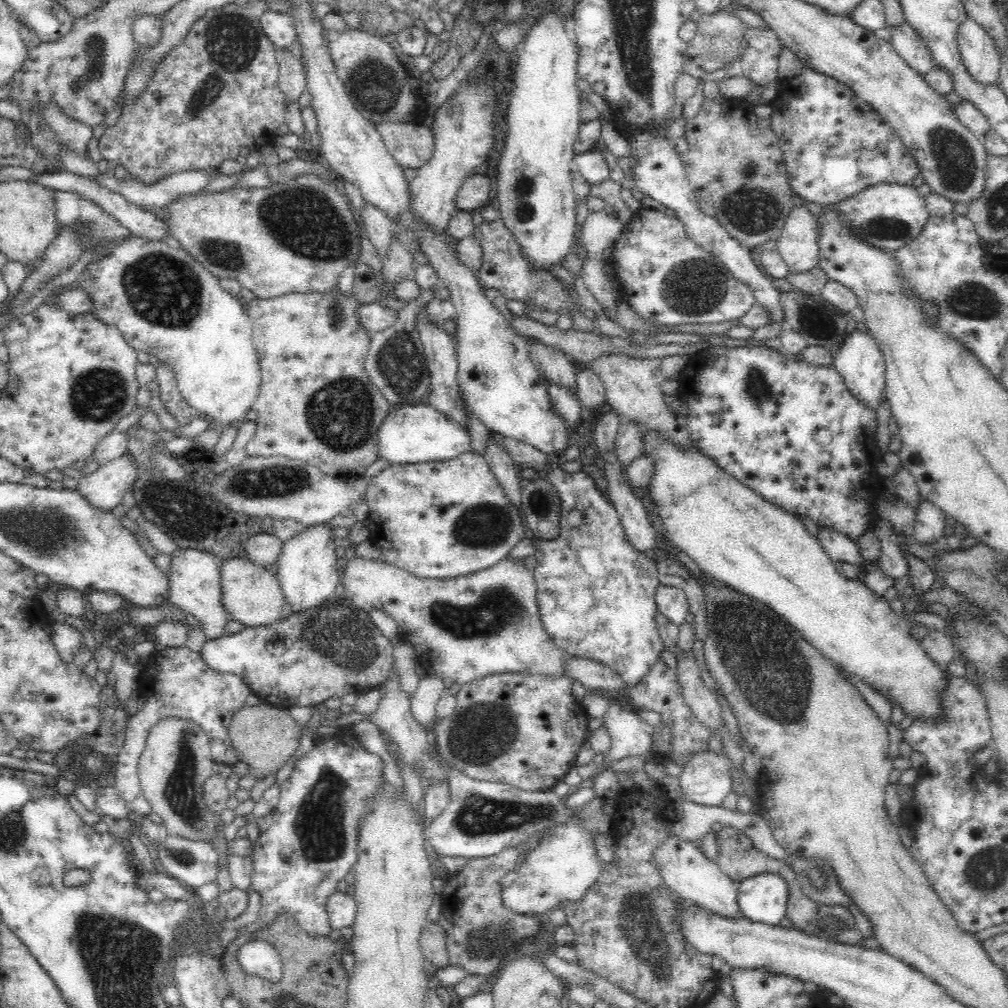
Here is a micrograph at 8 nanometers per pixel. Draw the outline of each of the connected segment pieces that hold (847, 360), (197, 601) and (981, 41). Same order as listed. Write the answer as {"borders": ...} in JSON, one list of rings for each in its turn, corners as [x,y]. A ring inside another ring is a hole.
{"borders":[[[[856,329],[844,338],[842,345],[834,351],[833,368],[842,376],[848,391],[870,409],[877,410],[885,398],[885,361],[877,343],[865,332]]],[[[196,548],[178,549],[171,554],[169,572],[168,601],[178,610],[191,614],[199,622],[206,639],[224,636],[230,618],[222,604],[222,579],[218,558],[210,552],[202,552]]],[[[974,19],[960,24],[957,34],[960,59],[970,77],[980,85],[998,85],[1001,58],[992,37]]]]}

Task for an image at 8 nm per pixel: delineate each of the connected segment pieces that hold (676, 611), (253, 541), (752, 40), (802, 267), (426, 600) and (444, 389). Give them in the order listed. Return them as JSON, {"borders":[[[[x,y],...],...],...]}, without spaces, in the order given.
{"borders":[[[[659,584],[654,594],[657,611],[679,627],[688,622],[688,603],[685,592],[675,586]]],[[[264,532],[246,540],[245,558],[258,566],[270,568],[276,564],[283,547],[283,541]]],[[[748,28],[745,37],[747,38],[747,47],[743,50],[743,55],[739,59],[725,64],[713,73],[704,73],[700,79],[704,80],[704,82],[716,80],[719,83],[721,80],[726,80],[726,78],[732,78],[732,76],[744,76],[754,80],[761,87],[768,87],[771,82],[779,80],[777,72],[778,56],[780,56],[780,39],[775,32],[770,29]]],[[[795,196],[795,207],[786,219],[775,242],[775,249],[788,265],[789,272],[806,272],[818,264],[818,221]]],[[[512,555],[506,556],[505,559],[502,559],[498,564],[494,566],[485,568],[485,570],[472,572],[470,575],[465,576],[456,576],[455,578],[450,579],[426,579],[426,578],[417,578],[409,573],[406,569],[398,568],[397,566],[388,564],[382,560],[368,560],[365,558],[360,558],[354,556],[353,559],[346,560],[343,568],[344,576],[342,576],[342,584],[344,584],[344,596],[348,601],[350,601],[350,606],[358,611],[366,611],[378,609],[383,610],[396,620],[398,625],[398,634],[397,637],[401,640],[409,642],[414,647],[415,653],[417,654],[418,664],[425,668],[426,671],[433,670],[438,676],[425,678],[420,678],[416,690],[410,695],[410,711],[414,715],[414,719],[418,724],[423,727],[429,728],[432,726],[433,721],[435,720],[435,706],[440,698],[441,694],[444,692],[444,686],[440,678],[449,678],[452,683],[457,682],[458,684],[466,684],[470,680],[476,678],[480,679],[489,674],[496,673],[517,673],[517,672],[526,672],[530,675],[546,675],[546,676],[567,676],[565,672],[565,660],[568,658],[568,654],[564,652],[552,639],[551,636],[545,631],[545,628],[542,624],[542,619],[540,616],[538,601],[537,601],[537,586],[535,585],[535,579],[533,572],[529,572],[524,565],[524,560],[514,558]]],[[[426,307],[419,309],[416,318],[416,331],[418,332],[420,343],[422,344],[424,355],[428,362],[428,371],[430,372],[430,396],[428,402],[436,410],[443,412],[448,418],[468,427],[468,417],[464,413],[462,407],[462,399],[460,399],[459,386],[457,381],[457,355],[452,336],[448,334],[442,327],[436,325],[426,319]]]]}

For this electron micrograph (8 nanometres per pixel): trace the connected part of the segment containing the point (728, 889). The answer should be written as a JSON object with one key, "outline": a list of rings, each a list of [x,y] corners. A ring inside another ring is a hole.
{"outline":[[[679,837],[668,838],[654,852],[654,860],[658,863],[666,886],[672,892],[676,892],[681,900],[692,901],[699,908],[704,908],[711,914],[716,914],[727,920],[746,918],[744,913],[740,911],[737,901],[737,882],[722,872],[717,861],[708,860],[695,842],[681,840]]]}

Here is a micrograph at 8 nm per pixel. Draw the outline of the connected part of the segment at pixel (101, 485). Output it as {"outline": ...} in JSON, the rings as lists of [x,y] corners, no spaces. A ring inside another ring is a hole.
{"outline":[[[130,452],[114,460],[102,461],[96,471],[78,480],[77,491],[98,508],[112,511],[136,480],[137,464]]]}

